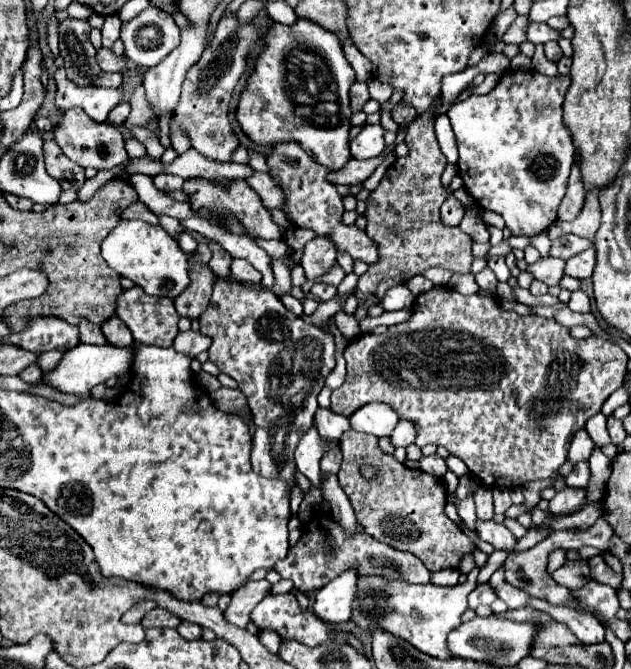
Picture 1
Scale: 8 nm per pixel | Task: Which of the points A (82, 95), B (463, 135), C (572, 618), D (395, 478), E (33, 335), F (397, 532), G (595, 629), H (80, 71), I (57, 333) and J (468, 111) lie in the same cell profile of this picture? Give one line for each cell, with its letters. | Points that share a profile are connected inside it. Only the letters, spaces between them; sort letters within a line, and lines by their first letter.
A
B J
C G
D F
E I
H

